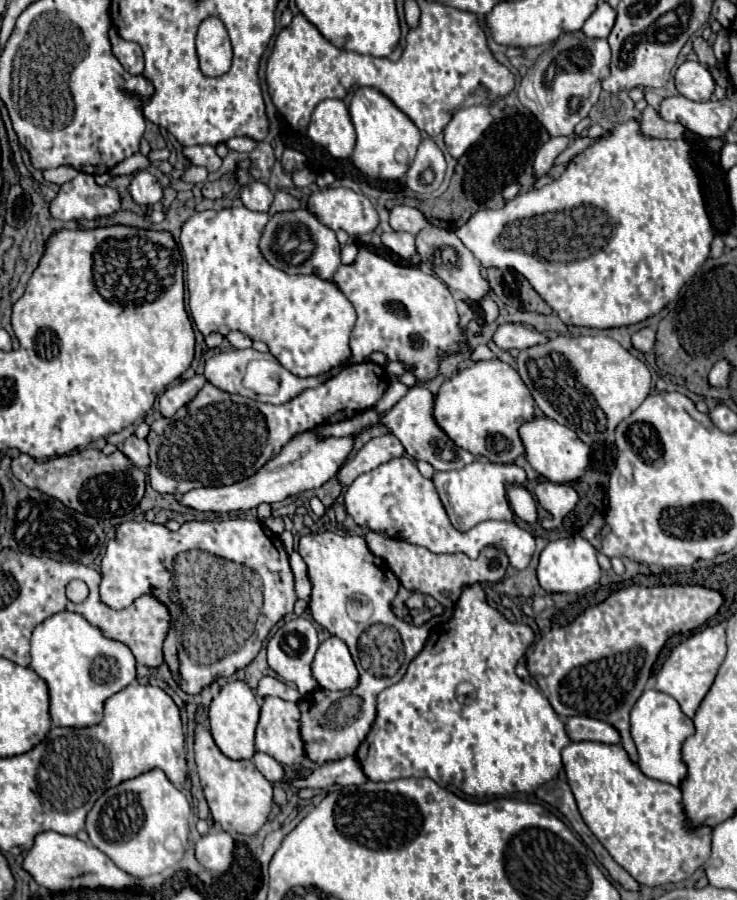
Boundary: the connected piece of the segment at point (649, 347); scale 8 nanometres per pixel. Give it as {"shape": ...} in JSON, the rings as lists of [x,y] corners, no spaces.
{"shape":[[[641,328],[631,336],[631,342],[641,352],[653,352],[655,346],[655,332],[651,328]]]}

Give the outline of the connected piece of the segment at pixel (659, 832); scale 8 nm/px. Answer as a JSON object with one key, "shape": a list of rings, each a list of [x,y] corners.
{"shape":[[[571,742],[561,750],[567,782],[577,800],[579,812],[613,856],[639,884],[679,884],[707,862],[711,850],[711,828],[693,826],[683,812],[683,798],[677,786],[647,778],[633,764],[619,744]]]}

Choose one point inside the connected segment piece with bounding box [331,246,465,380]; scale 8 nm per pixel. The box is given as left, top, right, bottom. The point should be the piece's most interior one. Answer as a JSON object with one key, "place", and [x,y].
{"place":[406,312]}

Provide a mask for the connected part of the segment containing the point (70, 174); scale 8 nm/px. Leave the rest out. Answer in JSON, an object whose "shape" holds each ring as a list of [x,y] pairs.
{"shape":[[[59,166],[59,168],[53,168],[53,170],[45,170],[43,176],[47,182],[53,182],[53,184],[65,184],[69,180],[73,180],[79,172],[71,166]]]}

